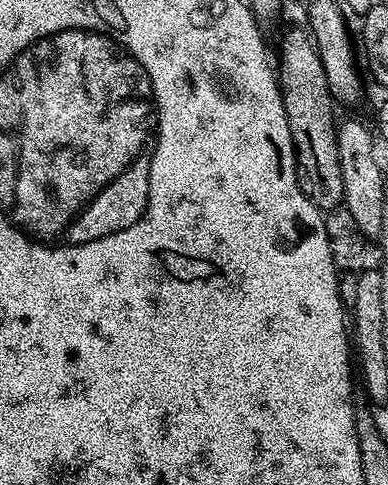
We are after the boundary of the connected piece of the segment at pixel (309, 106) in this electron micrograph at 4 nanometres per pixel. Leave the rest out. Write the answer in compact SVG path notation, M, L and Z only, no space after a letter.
M294 27L282 35L282 44L276 55L278 87L282 91L284 113L288 117L288 129L292 133L294 164L298 166L300 189L323 213L343 206L344 177L340 173L338 133L334 107L336 100L328 89L328 77L324 77L324 65L320 65L318 50L309 30Z

